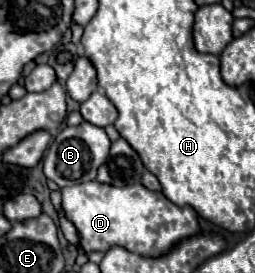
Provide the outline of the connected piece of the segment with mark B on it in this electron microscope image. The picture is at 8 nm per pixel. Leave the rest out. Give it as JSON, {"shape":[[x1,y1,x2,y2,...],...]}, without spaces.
{"shape":[[84,121,78,127,64,127,54,141,50,143,46,157,44,157,44,175,52,179,60,189,74,185,74,183,86,183,96,179,98,167,106,161,110,151,110,139,104,133,102,127,94,127,92,123]]}

